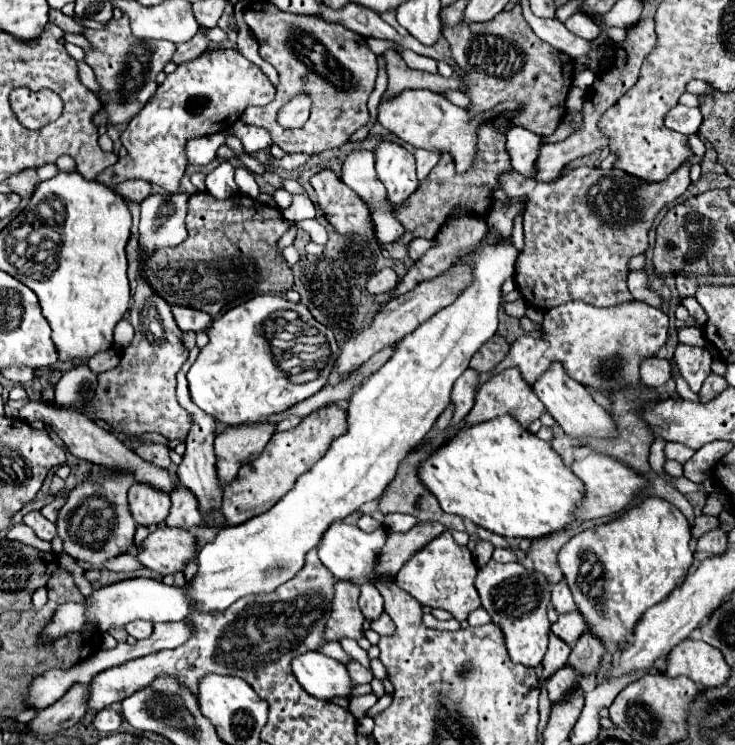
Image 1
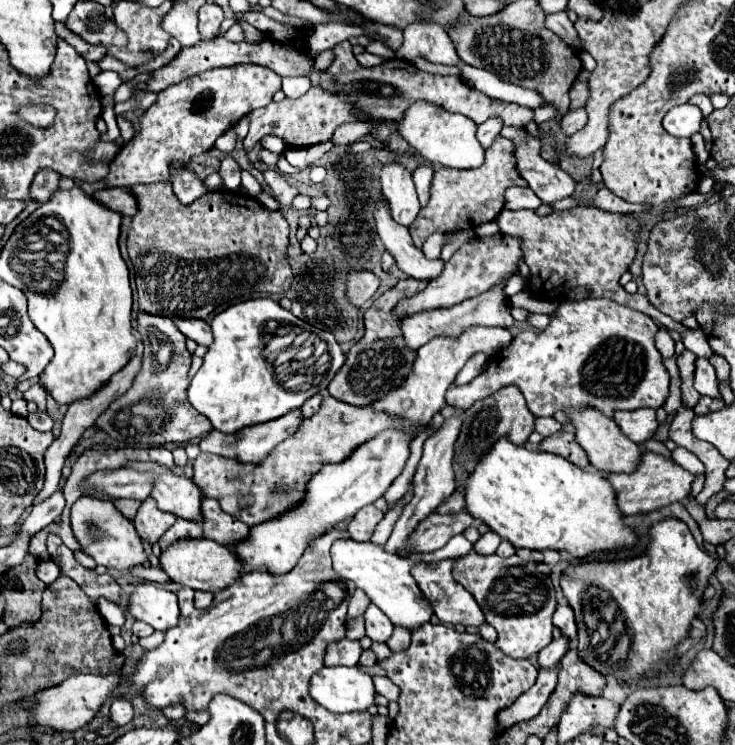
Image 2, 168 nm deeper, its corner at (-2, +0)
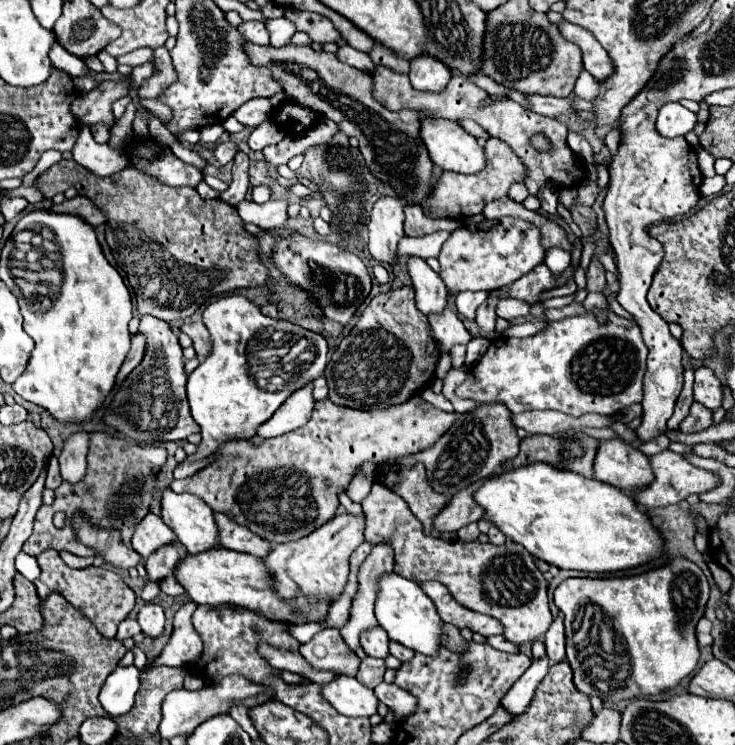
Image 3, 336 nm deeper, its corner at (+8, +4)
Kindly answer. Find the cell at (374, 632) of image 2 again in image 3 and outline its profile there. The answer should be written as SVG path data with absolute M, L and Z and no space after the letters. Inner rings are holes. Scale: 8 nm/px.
M380 626L374 628L374 632L366 632L366 636L362 636L362 648L372 658L386 660L388 654L390 654L388 652L388 642L390 642L390 638Z

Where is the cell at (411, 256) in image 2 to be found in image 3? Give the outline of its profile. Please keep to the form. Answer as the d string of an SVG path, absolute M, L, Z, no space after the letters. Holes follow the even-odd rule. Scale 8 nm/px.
M412 256L408 260L408 272L416 290L416 306L422 314L442 314L446 308L448 290L442 278L426 264L426 260Z

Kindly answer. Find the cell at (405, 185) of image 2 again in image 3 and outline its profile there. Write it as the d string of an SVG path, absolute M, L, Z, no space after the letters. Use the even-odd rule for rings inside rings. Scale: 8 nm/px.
M396 196L380 198L372 208L370 228L370 256L378 262L396 264L398 242L404 236L404 204Z

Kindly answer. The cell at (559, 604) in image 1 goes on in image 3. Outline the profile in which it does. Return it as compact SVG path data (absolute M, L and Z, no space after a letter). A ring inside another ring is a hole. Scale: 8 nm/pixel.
M562 614L558 618L554 618L552 626L548 628L548 632L544 634L544 646L546 646L546 654L550 658L550 662L562 662L566 660L566 650L564 650L564 622L562 622Z

